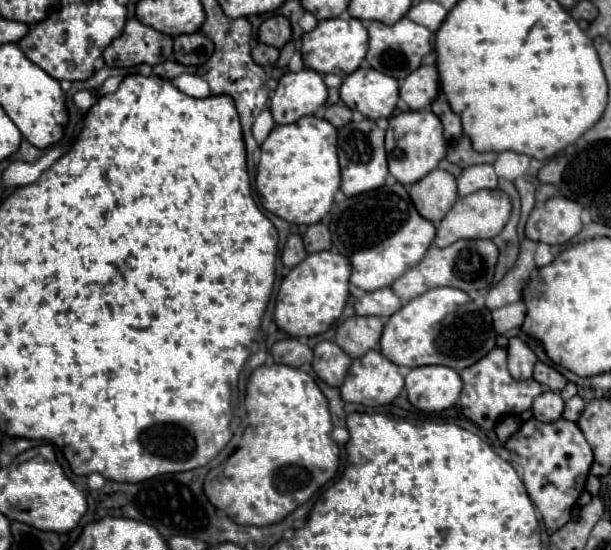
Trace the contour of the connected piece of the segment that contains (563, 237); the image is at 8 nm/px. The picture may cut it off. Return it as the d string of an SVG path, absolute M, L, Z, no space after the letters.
M563 196L549 198L529 214L525 236L535 242L563 244L581 230L581 208Z

